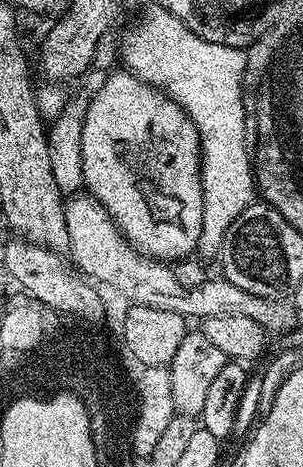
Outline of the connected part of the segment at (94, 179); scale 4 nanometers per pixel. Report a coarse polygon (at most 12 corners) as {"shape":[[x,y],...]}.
{"shape":[[125,68],[83,120],[84,189],[169,264],[203,228],[201,132]]}

